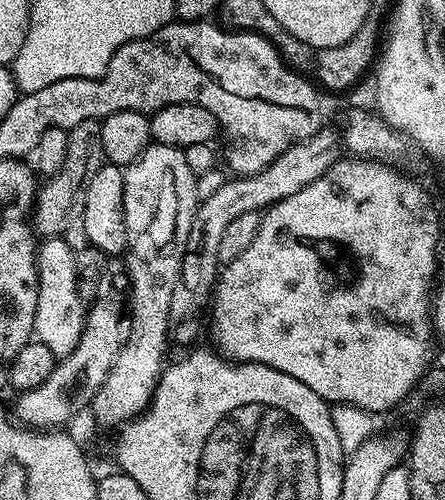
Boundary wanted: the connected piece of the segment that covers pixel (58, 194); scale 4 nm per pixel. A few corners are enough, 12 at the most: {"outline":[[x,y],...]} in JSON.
{"outline":[[100,120],[68,129],[67,158],[37,189],[31,223],[61,238],[105,160]]}

